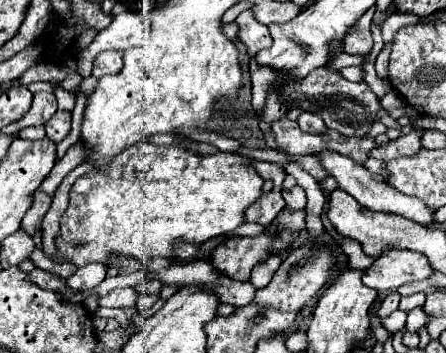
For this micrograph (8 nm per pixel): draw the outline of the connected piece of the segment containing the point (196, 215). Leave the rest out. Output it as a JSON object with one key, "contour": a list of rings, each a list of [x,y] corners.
{"contour":[[[139,142],[137,146],[123,150],[113,166],[109,166],[107,174],[97,174],[97,170],[93,170],[75,180],[69,192],[69,206],[61,218],[61,232],[55,240],[61,254],[61,260],[57,262],[69,260],[75,266],[85,266],[89,262],[105,264],[105,258],[111,252],[135,256],[139,260],[149,260],[153,256],[171,258],[171,244],[175,238],[201,244],[245,224],[245,210],[263,194],[263,184],[265,180],[241,154],[217,152],[199,156],[179,146]]]}

